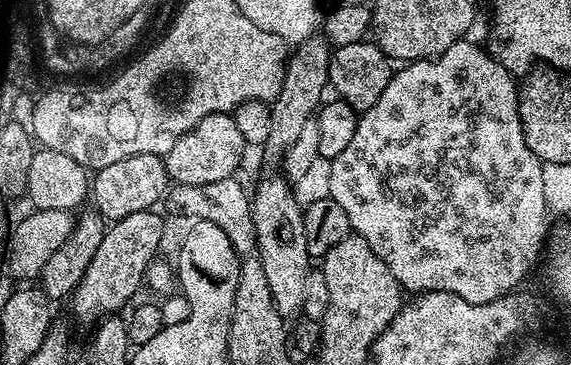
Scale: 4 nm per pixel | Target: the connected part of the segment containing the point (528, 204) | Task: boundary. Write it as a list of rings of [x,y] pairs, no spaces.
[[[470,39],[457,41],[448,51],[439,57],[431,57],[424,61],[411,61],[403,64],[402,69],[391,76],[388,87],[384,87],[384,95],[376,99],[376,103],[358,118],[356,135],[352,135],[352,143],[340,151],[338,157],[331,160],[331,191],[329,197],[336,199],[340,207],[344,207],[348,215],[351,230],[364,238],[368,247],[384,263],[388,263],[388,271],[396,275],[398,284],[403,290],[433,291],[435,293],[452,293],[473,305],[483,305],[515,292],[518,285],[530,273],[530,267],[538,257],[538,251],[546,239],[546,217],[548,206],[544,195],[544,165],[529,150],[525,142],[525,131],[518,114],[519,86],[512,78],[511,70],[505,69],[485,48],[473,45]]]

